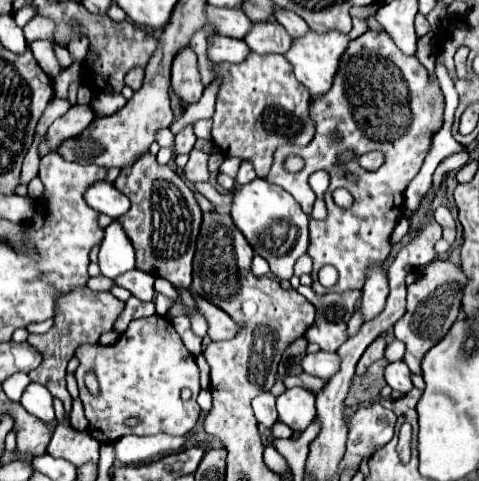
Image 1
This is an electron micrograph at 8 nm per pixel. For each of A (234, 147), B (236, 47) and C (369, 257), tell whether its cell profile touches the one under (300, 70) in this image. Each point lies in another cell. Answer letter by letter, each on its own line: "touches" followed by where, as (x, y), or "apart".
A: touches (297, 78)
B: apart
C: touches (334, 76)

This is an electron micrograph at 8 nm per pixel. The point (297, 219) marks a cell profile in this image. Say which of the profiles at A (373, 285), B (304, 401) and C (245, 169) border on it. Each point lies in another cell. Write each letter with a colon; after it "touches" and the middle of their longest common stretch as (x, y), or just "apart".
A: apart
B: apart
C: touches (249, 181)

